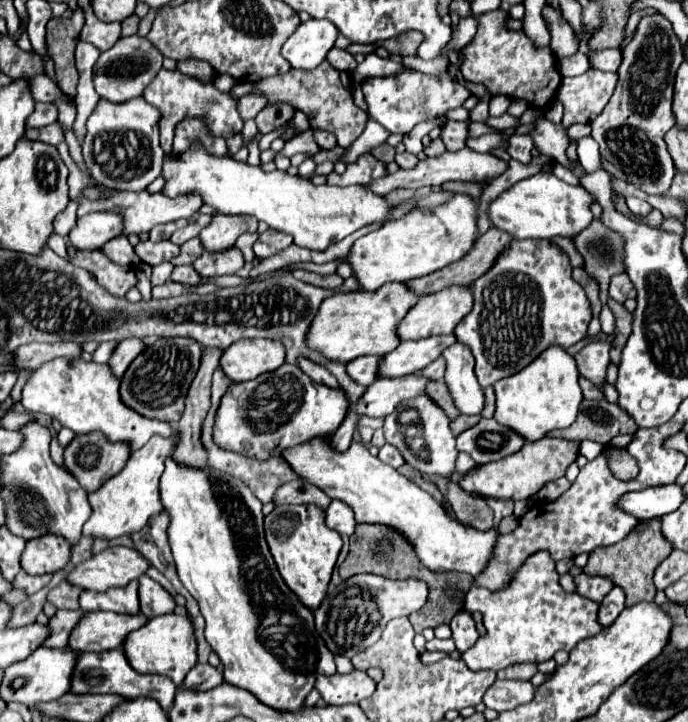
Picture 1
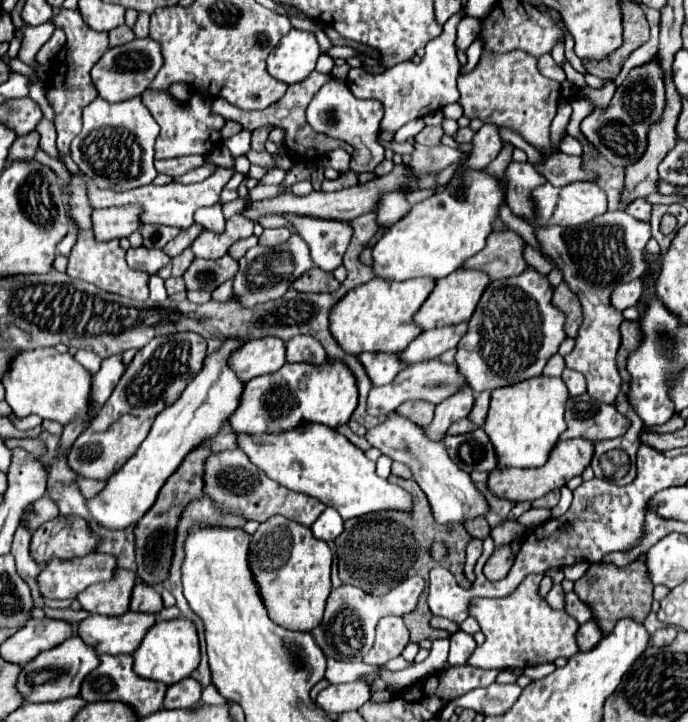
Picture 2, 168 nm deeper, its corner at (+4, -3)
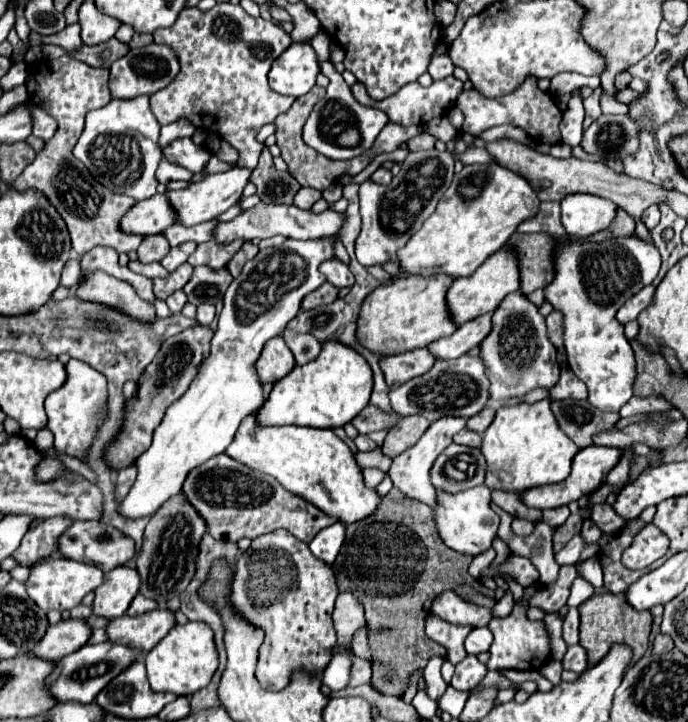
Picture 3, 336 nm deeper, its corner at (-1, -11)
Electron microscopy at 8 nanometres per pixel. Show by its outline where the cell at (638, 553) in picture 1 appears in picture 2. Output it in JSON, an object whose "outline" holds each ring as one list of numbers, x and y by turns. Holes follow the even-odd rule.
{"outline":[[640,557,640,561,636,561,634,565,630,563,626,569,618,569,614,565,590,565,586,575,574,583,574,593,592,609,592,617,596,619,602,635,608,635,614,625,624,617,632,617,636,623,644,623,652,607,652,583,648,583,648,569,644,567,644,557]]}

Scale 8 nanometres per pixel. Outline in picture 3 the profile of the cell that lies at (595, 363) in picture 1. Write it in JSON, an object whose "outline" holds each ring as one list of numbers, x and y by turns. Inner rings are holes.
{"outline":[[541,203,539,211,533,219,527,219,517,227,519,233,547,233,555,241,553,245,553,269,555,277,545,287,545,299,553,305,553,309,563,311,565,315,565,351,567,361,573,373,587,385,589,389,589,403,599,411,613,411,617,413,633,395,633,381,635,381,635,357,633,349,623,335,623,325,617,323,615,313,617,309,645,285,653,283,661,267,661,255,653,243,641,241,637,235,631,237,617,237,605,239,601,243,595,241,577,241,567,237,561,221,559,221,559,203]]}

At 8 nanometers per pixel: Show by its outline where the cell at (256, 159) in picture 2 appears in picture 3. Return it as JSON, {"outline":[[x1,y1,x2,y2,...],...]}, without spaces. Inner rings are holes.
{"outline":[[219,3,209,11,199,11,197,7,183,9,177,21,167,29,157,29,153,39,171,47,181,65,173,83,151,95,151,111,157,121,167,125,185,117,199,129,219,131,239,151,237,165,255,169,263,149,263,143,255,141,257,131,273,123,295,101,277,95,267,83,273,61,293,43,291,35,273,21,251,17,239,5]]}

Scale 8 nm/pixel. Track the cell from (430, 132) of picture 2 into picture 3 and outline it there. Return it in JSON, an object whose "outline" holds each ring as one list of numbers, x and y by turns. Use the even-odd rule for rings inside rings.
{"outline":[[419,133,417,137,413,137,411,141,407,141,407,147,409,147,409,151,421,151,421,149,433,149,435,147,435,137,433,135,429,135,429,133]]}

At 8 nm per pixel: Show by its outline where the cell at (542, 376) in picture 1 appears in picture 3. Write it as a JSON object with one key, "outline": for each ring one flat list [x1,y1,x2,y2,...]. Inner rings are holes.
{"outline":[[541,399,537,403,521,401,517,405,501,405,483,435,481,451,487,459,485,485,489,489,515,493,563,481,571,471,571,459,579,447,557,427,557,419,551,411,551,399]]}

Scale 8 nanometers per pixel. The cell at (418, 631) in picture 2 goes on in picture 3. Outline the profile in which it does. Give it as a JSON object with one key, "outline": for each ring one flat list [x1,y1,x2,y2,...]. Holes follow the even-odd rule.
{"outline":[[395,487,389,491,389,495,383,497,381,507,373,515,369,515,363,521,357,521,353,525,347,525,347,537,345,543,333,563,333,569,337,569,337,585,339,591,353,593,365,607,365,619,369,625,367,641,371,647,371,663,373,663,373,679,371,685,385,695,403,695,409,683,409,675,425,667,431,655,445,655,445,647,431,641,425,635,425,619,431,611,431,601,443,591,443,589,457,589,461,585,469,585,475,591,481,591,483,595,489,595,489,589,485,585,479,585,477,579,469,575,469,565,473,561,473,555,461,555,441,541,435,521,433,521,433,509,425,503,419,503,417,499,405,499,401,491]]}

